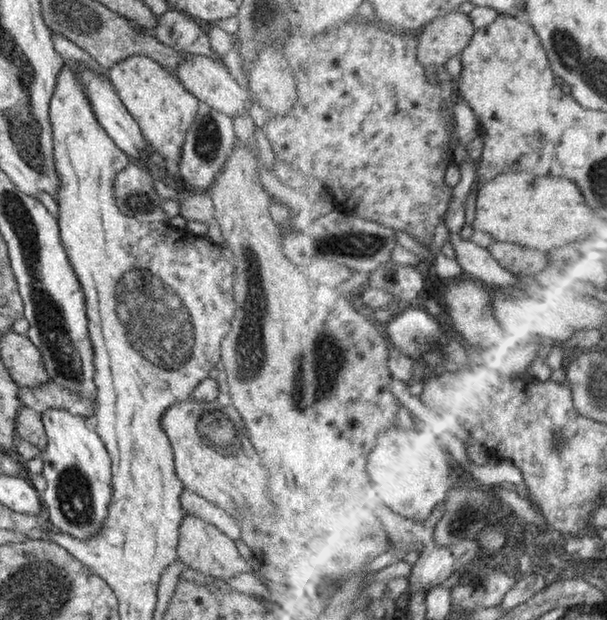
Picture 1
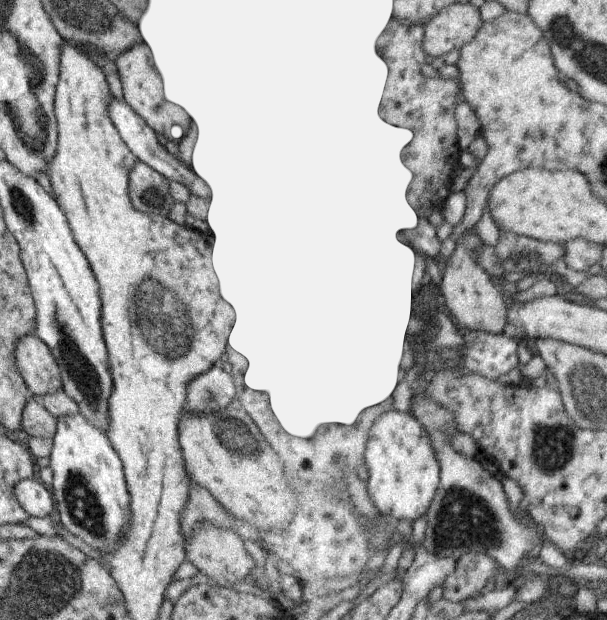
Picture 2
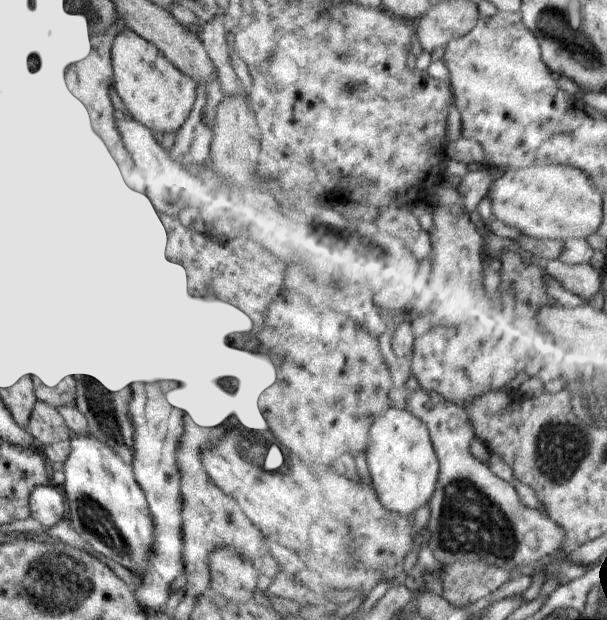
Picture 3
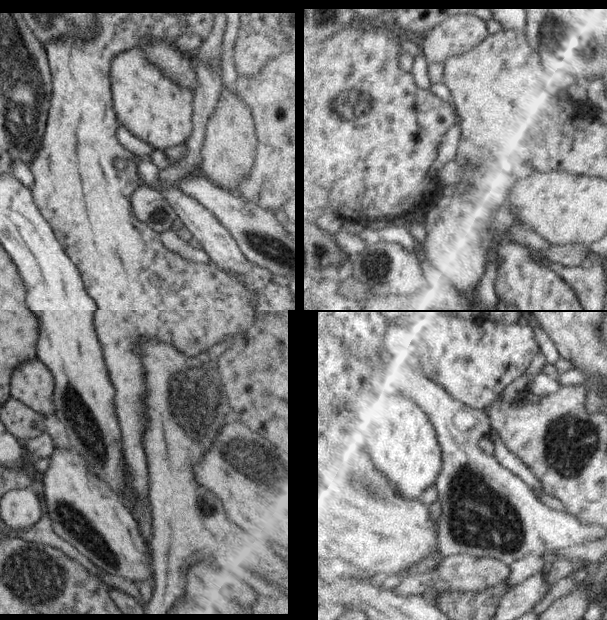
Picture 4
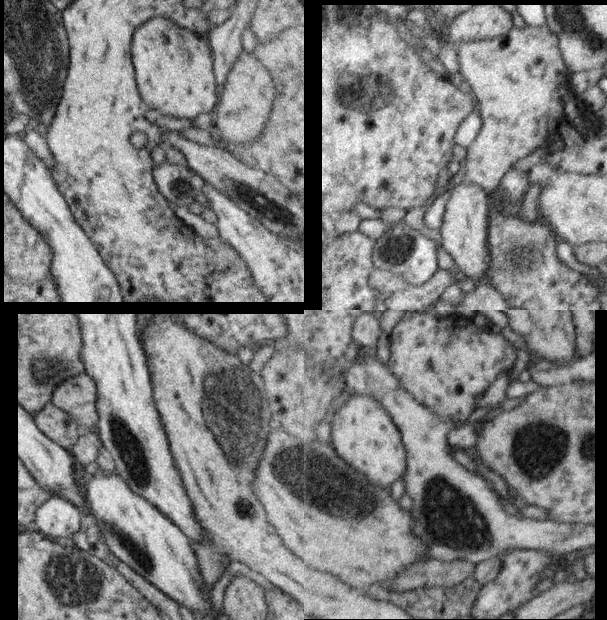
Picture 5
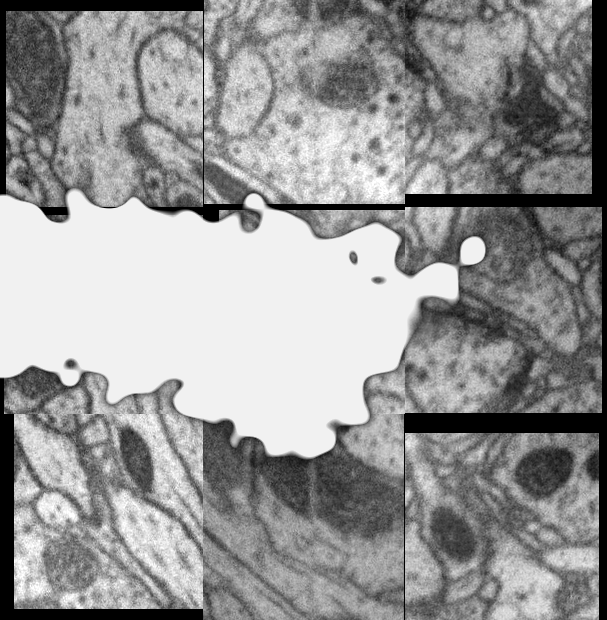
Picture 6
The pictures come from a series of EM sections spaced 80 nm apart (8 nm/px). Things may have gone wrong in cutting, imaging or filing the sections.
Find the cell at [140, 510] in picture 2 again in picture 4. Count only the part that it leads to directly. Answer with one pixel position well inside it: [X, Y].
[152, 305]

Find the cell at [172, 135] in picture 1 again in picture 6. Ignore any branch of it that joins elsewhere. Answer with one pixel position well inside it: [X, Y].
[179, 88]

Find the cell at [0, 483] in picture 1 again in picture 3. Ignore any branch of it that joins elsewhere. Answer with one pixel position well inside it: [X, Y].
[46, 506]

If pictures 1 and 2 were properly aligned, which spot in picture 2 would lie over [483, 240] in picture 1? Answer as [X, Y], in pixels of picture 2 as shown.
[487, 233]

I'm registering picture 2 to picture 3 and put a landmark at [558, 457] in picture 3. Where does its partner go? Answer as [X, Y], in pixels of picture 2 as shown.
[550, 454]

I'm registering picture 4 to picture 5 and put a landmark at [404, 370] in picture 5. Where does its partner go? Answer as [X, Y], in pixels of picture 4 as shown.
[434, 367]

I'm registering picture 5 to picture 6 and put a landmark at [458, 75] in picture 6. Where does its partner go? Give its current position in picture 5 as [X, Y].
[491, 92]

